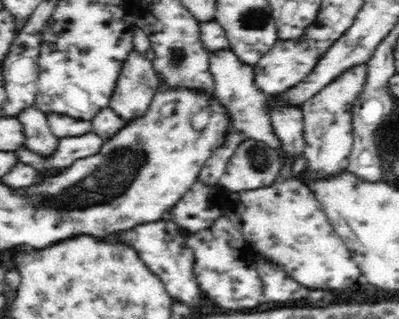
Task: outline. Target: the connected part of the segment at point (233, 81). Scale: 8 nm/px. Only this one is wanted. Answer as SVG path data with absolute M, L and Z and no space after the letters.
M229 47L219 50L217 53L209 52L208 70L211 72L215 82L213 95L229 110L231 128L243 132L251 139L266 143L272 149L276 149L282 158L281 140L274 133L270 113L267 106L265 106L265 101L267 101L269 96L255 86L255 82L253 82L253 66L241 63L239 57Z

